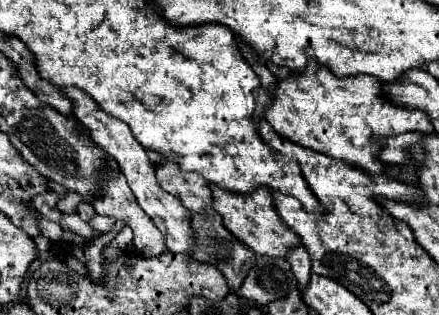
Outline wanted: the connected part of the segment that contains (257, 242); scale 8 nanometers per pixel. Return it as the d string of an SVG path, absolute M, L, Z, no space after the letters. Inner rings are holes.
M213 186L213 192L215 192L215 206L213 206L213 210L221 214L223 226L241 244L245 244L249 250L253 250L257 256L285 258L285 254L293 246L301 246L301 238L291 228L287 228L287 224L279 218L279 214L275 214L273 196L271 196L271 192L267 188L261 186L249 198L243 198L243 196L237 196L237 194L227 194L225 190L219 190L217 186Z

